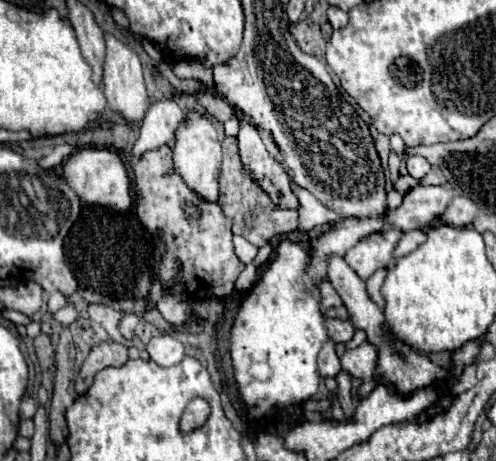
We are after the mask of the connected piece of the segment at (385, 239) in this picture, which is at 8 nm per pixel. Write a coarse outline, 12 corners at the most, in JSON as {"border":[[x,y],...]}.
{"border":[[398,229],[370,233],[344,261],[368,279],[388,267]]}

